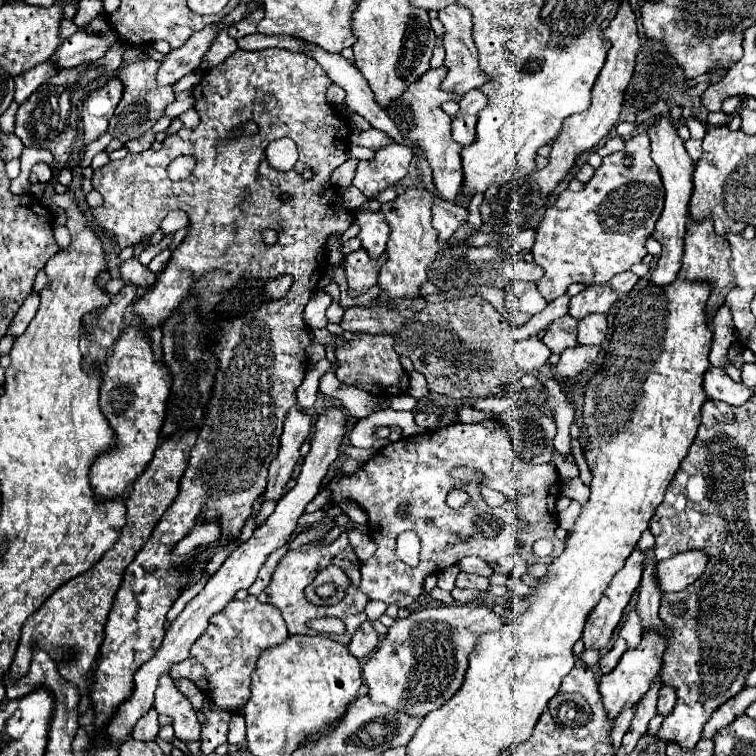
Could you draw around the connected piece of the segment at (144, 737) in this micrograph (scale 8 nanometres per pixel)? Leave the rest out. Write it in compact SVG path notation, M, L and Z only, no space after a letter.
M151 708L145 716L141 716L141 720L137 722L137 726L133 728L131 736L135 740L141 740L141 742L149 742L149 740L155 740L159 732L159 722L157 722L157 712L155 708Z

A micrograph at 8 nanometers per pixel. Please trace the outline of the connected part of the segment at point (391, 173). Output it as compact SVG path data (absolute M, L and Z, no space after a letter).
M389 144L375 152L375 158L361 160L353 186L357 186L365 196L375 198L383 188L399 182L407 174L407 166L413 158L411 148L403 144Z

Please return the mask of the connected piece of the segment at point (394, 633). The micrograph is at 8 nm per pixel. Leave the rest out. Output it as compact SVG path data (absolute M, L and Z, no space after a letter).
M481 604L425 608L411 612L405 620L395 620L385 640L379 642L379 648L363 664L371 702L385 704L391 710L405 710L405 714L413 714L415 718L437 710L461 688L477 638L501 626L503 620Z

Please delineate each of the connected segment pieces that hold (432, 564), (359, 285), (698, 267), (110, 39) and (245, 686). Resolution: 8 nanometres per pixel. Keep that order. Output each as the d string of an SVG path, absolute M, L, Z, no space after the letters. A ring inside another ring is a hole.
M491 418L479 424L459 422L437 432L425 432L391 442L353 476L333 478L329 482L333 500L355 500L371 516L369 534L377 544L377 552L361 566L361 592L371 600L409 606L423 592L425 576L443 572L463 556L479 556L485 562L495 562L513 554L516 547L516 552L522 549L522 553L524 548L524 559L533 559L534 540L542 538L542 533L543 538L555 537L555 502L561 490L559 474L555 464L515 468L515 452L509 448L513 448L509 432L497 420ZM453 466L473 466L481 470L487 476L485 484L503 492L507 502L499 508L489 508L477 486L449 478L449 470ZM453 488L461 488L469 494L469 502L457 510L449 508L445 502ZM401 502L411 506L411 516L403 520L395 514ZM405 530L413 530L421 540L417 568L407 566L395 554L395 540Z
M363 248L345 256L345 274L349 284L349 296L361 296L377 284L379 268L385 262L385 254L379 260L371 260Z
M689 218L687 232L685 232L685 254L683 254L683 266L679 270L679 278L681 280L707 280L713 284L713 294L707 300L709 320L717 312L717 308L725 302L725 296L729 294L729 290L733 290L735 286L733 268L729 266L729 262L731 262L729 242L713 230L713 218L705 218L705 222L693 222Z
M109 30L107 34L87 34L87 32L75 32L69 36L63 46L53 54L53 62L61 68L73 68L83 66L89 62L95 62L117 42L117 34Z
M247 596L245 600L231 600L225 610L217 612L207 630L193 642L189 658L181 664L175 664L169 672L171 678L189 678L193 680L217 706L235 706L243 708L249 700L251 672L259 654L275 644L281 644L287 638L287 626L275 606L261 604L257 596Z

